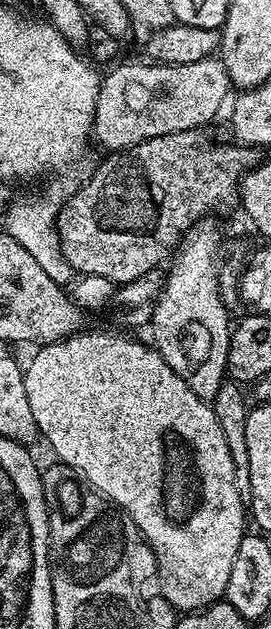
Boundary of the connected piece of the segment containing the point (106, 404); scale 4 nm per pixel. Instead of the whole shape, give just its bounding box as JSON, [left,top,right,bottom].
[23,331,245,611]

